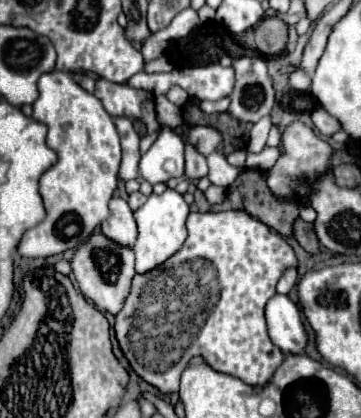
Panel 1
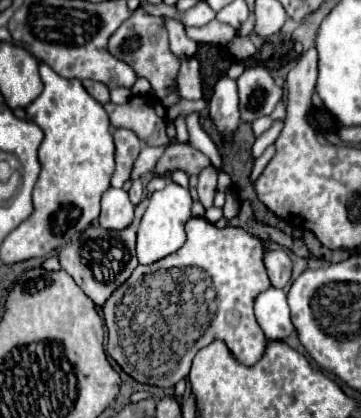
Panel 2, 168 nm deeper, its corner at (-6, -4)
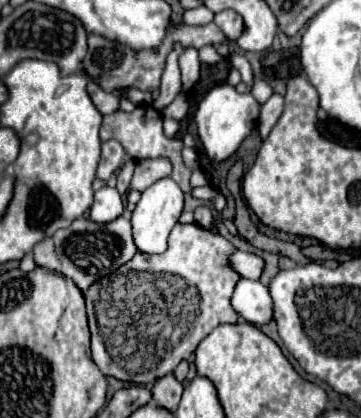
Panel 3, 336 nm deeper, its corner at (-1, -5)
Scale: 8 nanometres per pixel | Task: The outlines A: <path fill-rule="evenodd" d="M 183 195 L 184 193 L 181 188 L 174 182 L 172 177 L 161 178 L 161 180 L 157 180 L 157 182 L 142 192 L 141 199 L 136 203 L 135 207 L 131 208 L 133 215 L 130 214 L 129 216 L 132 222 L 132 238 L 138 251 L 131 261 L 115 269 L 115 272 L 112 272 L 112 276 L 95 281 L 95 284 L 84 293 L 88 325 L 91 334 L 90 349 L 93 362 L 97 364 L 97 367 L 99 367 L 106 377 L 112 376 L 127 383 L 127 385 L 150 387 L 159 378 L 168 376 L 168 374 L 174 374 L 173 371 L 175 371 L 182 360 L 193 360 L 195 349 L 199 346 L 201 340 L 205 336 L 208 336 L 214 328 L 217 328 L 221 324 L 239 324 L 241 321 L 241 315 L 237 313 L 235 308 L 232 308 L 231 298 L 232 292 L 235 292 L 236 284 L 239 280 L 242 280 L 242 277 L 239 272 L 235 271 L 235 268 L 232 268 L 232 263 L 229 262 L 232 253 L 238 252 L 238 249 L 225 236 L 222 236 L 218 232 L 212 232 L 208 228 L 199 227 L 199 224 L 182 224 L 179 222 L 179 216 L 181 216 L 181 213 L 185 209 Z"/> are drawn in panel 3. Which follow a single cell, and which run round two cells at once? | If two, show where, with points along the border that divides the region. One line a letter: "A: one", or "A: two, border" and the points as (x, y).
A: two, border (178, 221), (170, 230), (167, 246), (162, 252), (138, 252)

